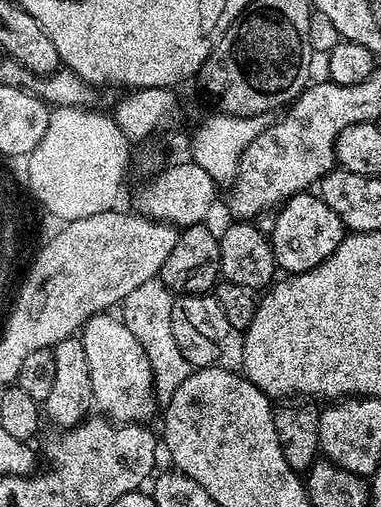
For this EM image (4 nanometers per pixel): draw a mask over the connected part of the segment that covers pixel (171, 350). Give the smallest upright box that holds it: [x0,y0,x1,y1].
[121,278,193,407]

